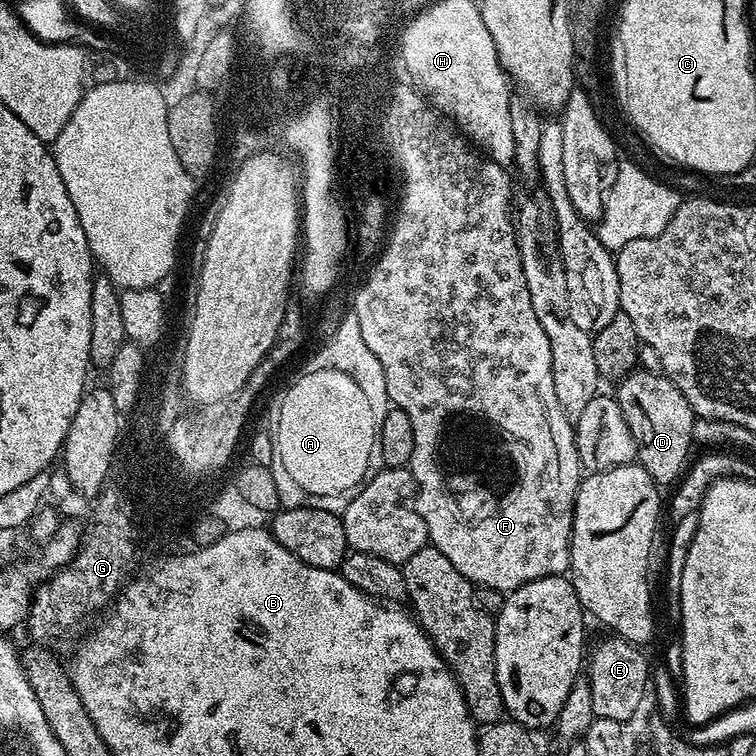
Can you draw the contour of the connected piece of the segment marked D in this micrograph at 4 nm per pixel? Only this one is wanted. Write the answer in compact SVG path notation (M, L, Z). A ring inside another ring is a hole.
M633 370L615 385L614 395L622 406L626 422L634 434L636 460L657 486L675 485L683 477L689 463L688 451L694 448L692 427L696 421L690 402L674 386L674 382L659 371Z

